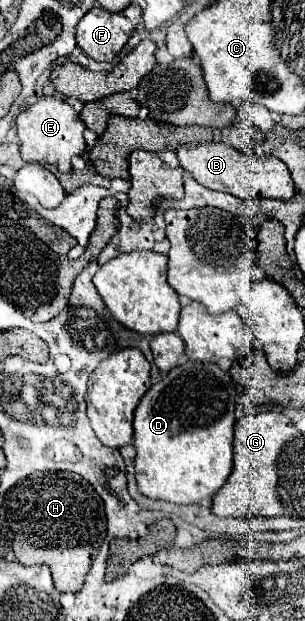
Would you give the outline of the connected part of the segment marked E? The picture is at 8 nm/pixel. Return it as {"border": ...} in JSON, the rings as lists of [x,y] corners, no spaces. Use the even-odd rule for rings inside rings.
{"border":[[[41,97],[35,105],[27,107],[17,115],[17,135],[21,141],[21,157],[31,163],[43,163],[53,165],[61,173],[71,171],[71,157],[81,155],[85,151],[85,139],[83,139],[85,123],[79,119],[79,113],[73,111],[73,107],[55,97]]]}

